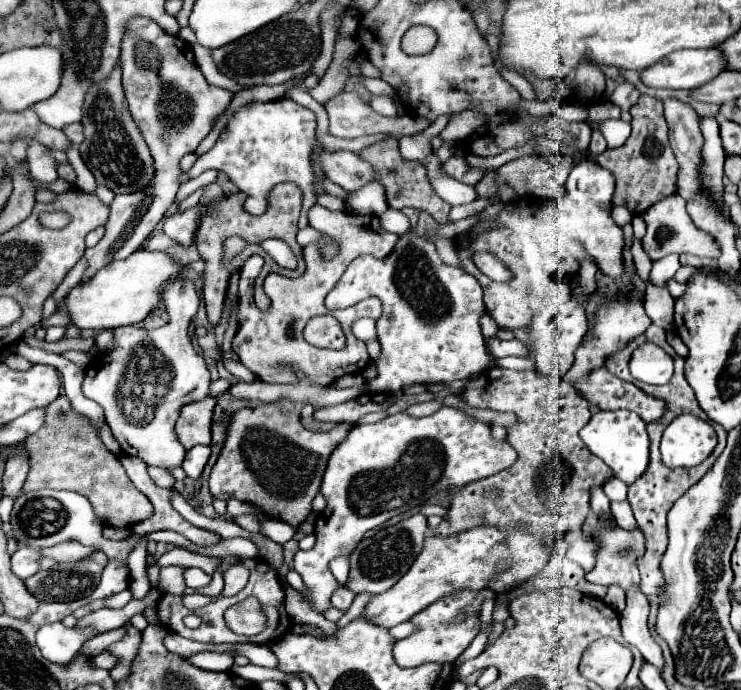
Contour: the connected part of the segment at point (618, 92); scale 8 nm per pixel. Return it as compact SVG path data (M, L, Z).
M622 82L622 84L612 92L610 102L616 104L620 110L630 110L630 108L638 102L638 98L640 98L638 90L636 90L632 84Z

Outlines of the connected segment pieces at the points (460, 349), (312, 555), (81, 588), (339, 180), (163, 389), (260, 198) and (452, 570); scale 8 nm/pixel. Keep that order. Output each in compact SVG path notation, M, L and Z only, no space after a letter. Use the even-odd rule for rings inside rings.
M408 232L398 240L392 254L386 256L384 260L376 260L374 256L356 258L326 296L325 305L333 310L345 309L370 296L376 296L382 302L382 316L376 320L378 342L382 350L380 358L374 362L378 376L368 382L370 390L394 394L408 384L436 384L436 382L450 384L454 380L482 372L490 366L486 340L478 324L484 312L482 288L478 280L464 272L462 268L452 268L446 262L442 262L432 242Z
M442 406L436 414L426 418L414 418L406 412L398 412L392 416L386 416L384 420L376 424L360 424L354 426L344 440L344 444L338 444L336 452L332 452L328 460L328 468L322 478L320 492L324 494L328 506L322 514L318 514L318 520L314 524L314 536L316 544L308 552L296 552L294 556L294 570L302 576L306 594L302 598L316 610L318 614L324 614L330 608L330 596L340 586L332 572L330 562L338 556L348 556L358 546L358 542L364 538L364 534L372 528L382 526L390 518L422 506L424 500L432 500L436 494L444 490L458 490L464 488L470 482L488 478L504 468L508 468L516 460L516 450L492 436L490 424L484 424L466 412L450 406Z
M104 552L90 554L80 562L56 564L50 570L40 570L26 578L24 584L36 594L36 598L48 602L72 602L90 596L100 584L102 570L108 564Z
M322 148L322 152L318 154L318 164L324 174L344 190L358 190L374 178L370 164L366 164L364 160L360 160L358 154L348 150L330 152Z
M170 280L162 290L162 300L170 315L170 322L158 330L132 330L132 326L118 328L116 352L100 356L96 370L90 370L82 382L86 398L104 408L106 424L110 426L120 448L128 456L136 456L150 466L172 468L184 460L184 446L176 440L174 424L180 408L208 396L210 372L204 358L194 350L188 338L188 324L196 316L200 296L192 280Z
M274 100L274 102L250 102L238 108L226 128L220 132L212 150L202 154L196 164L188 170L190 178L196 178L200 172L214 168L226 172L228 178L246 194L244 210L254 216L260 216L267 210L269 192L280 182L294 182L304 194L304 208L300 212L298 228L308 226L308 210L316 204L314 196L314 132L316 116L312 110L292 102L292 100Z
M480 526L450 538L428 536L424 550L414 560L410 570L388 592L376 594L366 604L362 618L370 624L392 628L400 622L410 620L416 612L454 590L470 588L480 592L482 588L486 588L486 580L490 580L496 568L504 568L504 564L508 564L508 548L504 544L504 532L500 532L496 526Z

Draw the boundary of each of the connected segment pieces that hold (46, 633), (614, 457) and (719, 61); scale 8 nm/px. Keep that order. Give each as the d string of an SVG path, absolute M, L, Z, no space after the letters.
M62 622L46 624L36 634L36 644L42 656L54 664L68 664L80 646L92 636L92 630L66 628Z
M614 410L614 412L594 412L590 422L580 430L582 442L588 450L598 456L606 466L612 468L614 476L624 484L634 484L648 468L650 462L650 440L646 434L646 422L630 412L630 410Z
M716 48L672 52L654 66L640 72L640 80L650 88L690 90L724 70L724 58Z

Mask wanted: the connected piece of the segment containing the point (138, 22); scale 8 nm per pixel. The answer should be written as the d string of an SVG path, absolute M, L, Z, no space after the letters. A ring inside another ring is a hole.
M134 16L128 20L122 38L120 66L130 114L154 156L156 180L144 192L124 194L112 200L104 238L94 248L88 248L84 252L90 264L84 280L94 276L106 264L130 256L154 232L156 224L164 218L180 188L176 180L180 174L180 158L196 150L196 146L212 130L216 118L232 100L232 92L206 82L194 62L192 46L178 36L166 34L152 18Z

